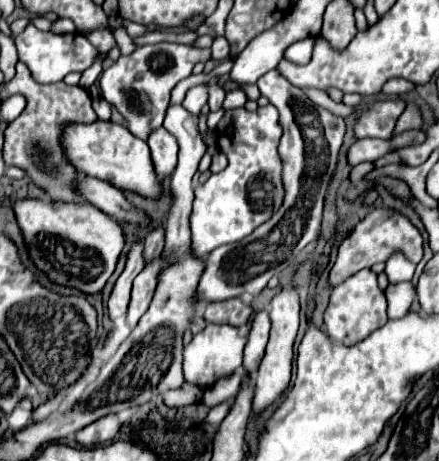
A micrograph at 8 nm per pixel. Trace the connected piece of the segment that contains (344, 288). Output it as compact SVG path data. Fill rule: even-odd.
M362 269L336 285L328 299L328 309L324 311L324 323L328 327L328 335L332 341L340 345L354 345L362 339L366 339L372 331L380 329L388 317L386 317L386 295L376 283L376 273L370 269Z

